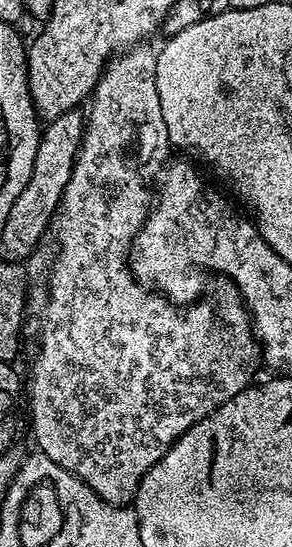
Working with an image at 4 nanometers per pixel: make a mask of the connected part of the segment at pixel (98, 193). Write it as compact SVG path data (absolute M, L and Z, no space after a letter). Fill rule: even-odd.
M130 46L121 54L115 55L107 64L106 69L93 90L89 101L90 116L85 117L82 145L78 148L78 157L74 159L72 176L64 186L64 192L58 202L50 221L48 232L54 235L54 261L50 264L50 285L46 288L46 305L42 308L42 329L38 332L38 353L34 356L34 365L28 376L28 396L30 392L30 420L34 423L34 440L38 443L37 451L43 456L52 458L56 466L68 470L76 478L80 478L104 502L109 504L129 505L138 492L140 482L160 458L183 436L196 422L200 422L208 414L212 414L224 402L236 398L255 379L254 367L260 364L260 345L254 335L250 312L242 302L242 295L229 282L214 292L211 300L199 299L197 302L179 306L170 303L165 296L139 283L130 272L130 246L136 234L144 226L146 215L152 207L152 192L146 189L146 180L142 175L146 167L153 162L154 156L165 161L171 155L172 145L168 138L168 126L164 126L164 114L160 114L160 94L156 94L156 62L158 57L155 49L142 48L146 46Z

